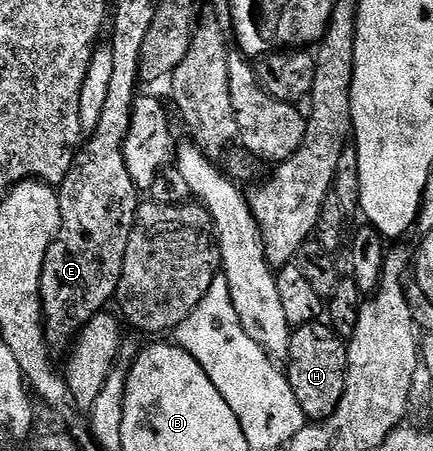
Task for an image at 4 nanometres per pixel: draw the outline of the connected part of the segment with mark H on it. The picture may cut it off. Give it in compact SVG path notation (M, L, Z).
M326 323L298 326L291 334L291 346L286 355L285 372L287 382L293 387L293 395L297 395L297 403L301 403L304 418L311 423L322 423L333 415L333 411L337 411L343 398L347 382L347 346Z

